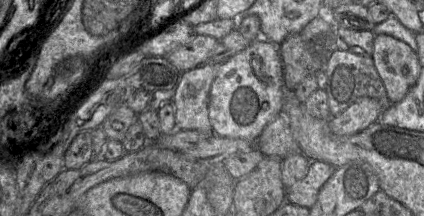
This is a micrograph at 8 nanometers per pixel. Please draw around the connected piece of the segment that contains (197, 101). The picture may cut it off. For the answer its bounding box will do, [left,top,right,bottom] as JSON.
[172,64,221,135]

